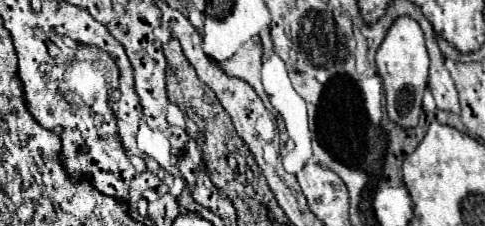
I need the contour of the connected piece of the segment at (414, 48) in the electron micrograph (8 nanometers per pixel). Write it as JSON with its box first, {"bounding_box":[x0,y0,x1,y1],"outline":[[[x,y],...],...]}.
{"bounding_box":[375,17,429,127],"outline":[[[397,17],[393,25],[387,29],[377,49],[375,61],[385,85],[389,117],[401,127],[417,125],[421,117],[421,97],[427,87],[427,73],[429,73],[429,55],[419,23],[411,17]]]}

